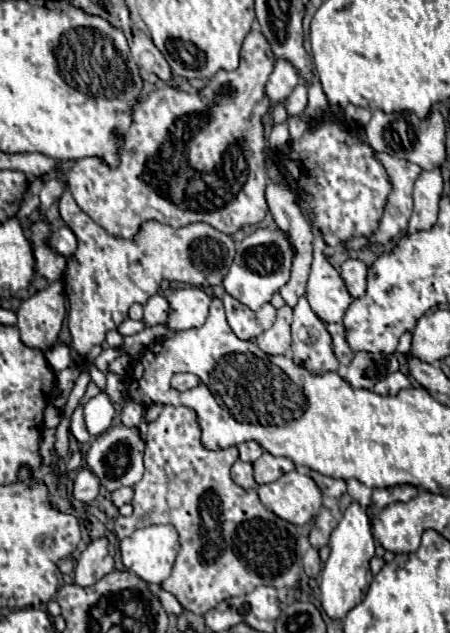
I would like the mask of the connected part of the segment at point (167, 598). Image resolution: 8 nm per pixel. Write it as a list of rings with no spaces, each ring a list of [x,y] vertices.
[[[161,589],[161,591],[157,593],[157,597],[159,597],[159,601],[161,601],[161,605],[163,605],[163,609],[165,609],[165,611],[175,613],[175,615],[179,615],[179,613],[181,613],[181,609],[183,609],[183,607],[181,607],[181,603],[179,603],[171,593],[167,593],[167,591],[163,591],[163,589]]]

